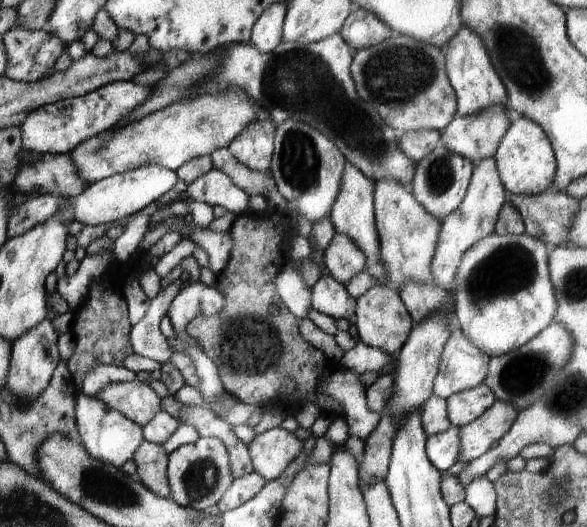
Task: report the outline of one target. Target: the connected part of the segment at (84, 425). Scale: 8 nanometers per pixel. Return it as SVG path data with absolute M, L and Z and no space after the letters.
M78 390L75 399L75 420L78 422L77 437L87 453L96 460L107 461L108 464L121 468L124 462L134 459L134 452L143 442L142 427L128 420L118 412L106 406L100 398L86 396Z

